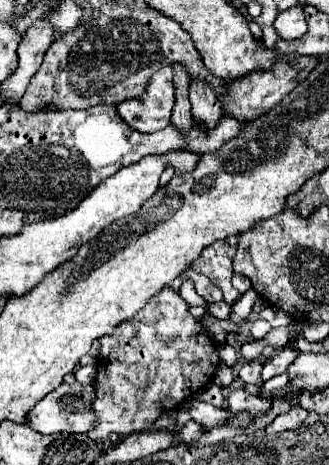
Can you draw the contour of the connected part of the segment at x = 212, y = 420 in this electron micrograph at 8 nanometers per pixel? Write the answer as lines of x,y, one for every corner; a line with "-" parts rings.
196,398
188,400
186,402
186,408
190,410
192,418
206,426
206,428
216,428
216,426
222,426
226,424
230,418
232,418
232,412
230,410
224,410
224,408
214,408
212,404
206,404
206,402
198,402

